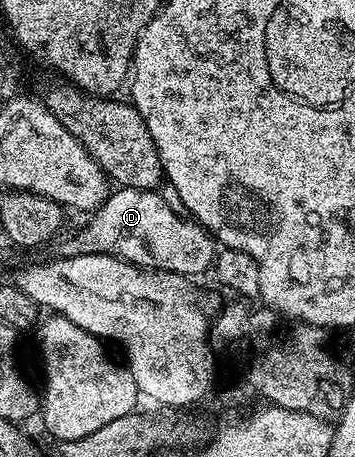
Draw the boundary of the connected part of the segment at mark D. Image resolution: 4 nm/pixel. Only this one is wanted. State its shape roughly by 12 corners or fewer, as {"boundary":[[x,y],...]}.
{"boundary":[[117,188],[74,237],[110,254],[187,277],[218,247],[155,190]]}

